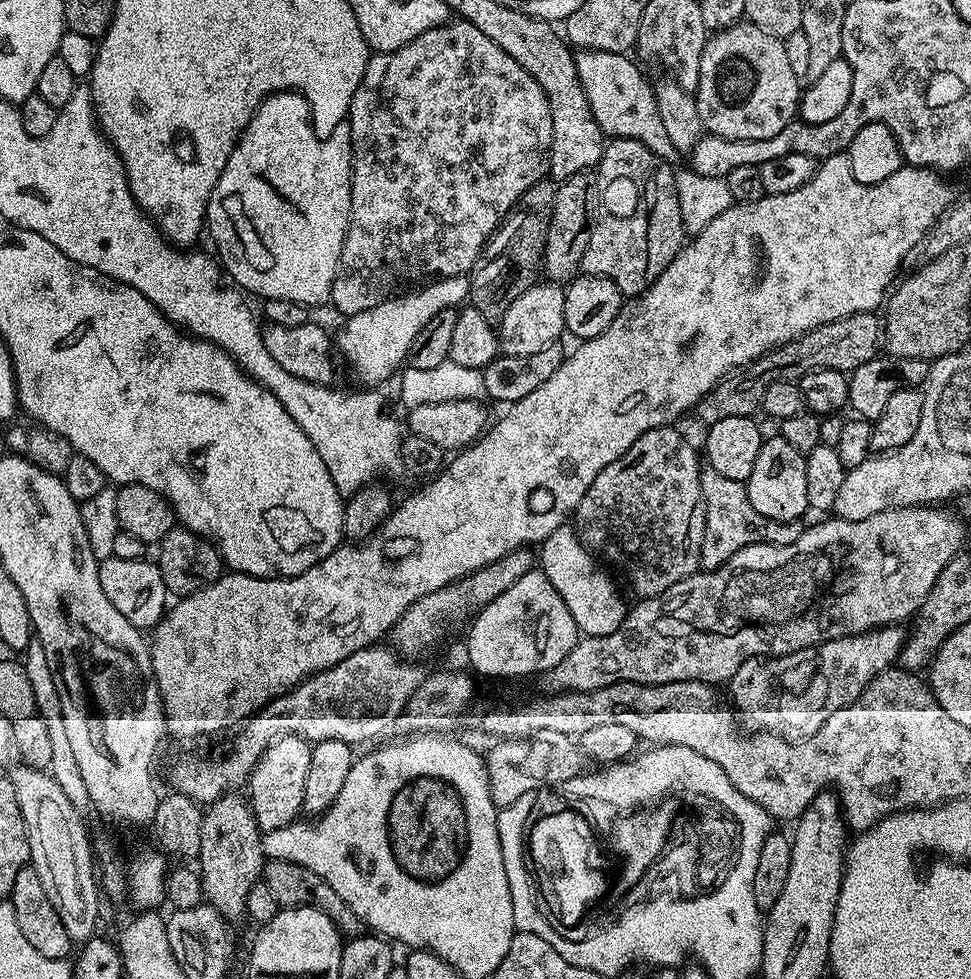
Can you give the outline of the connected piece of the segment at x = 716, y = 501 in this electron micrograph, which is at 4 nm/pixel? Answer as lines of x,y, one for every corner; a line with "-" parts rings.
704,466
700,469
700,485
704,499
704,537
700,547
700,568
715,570
738,550
751,544
789,544
800,537
800,520
767,520
750,506
748,489
734,478
722,478
718,470

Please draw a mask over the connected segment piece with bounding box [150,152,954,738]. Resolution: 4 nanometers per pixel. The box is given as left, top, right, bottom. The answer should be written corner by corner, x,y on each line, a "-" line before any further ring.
839,152
833,156
823,157
819,161
814,178
810,178
806,186
798,186
798,190
790,194
777,196
765,194
758,202
733,203
731,208
714,218
700,233
693,235
685,243
679,254
670,262
670,266
662,270
659,278
642,295
631,297
627,302
621,303
614,322
610,322
610,326
606,326
602,334
579,341
575,345
577,348
569,356
567,353
561,359
558,370
554,370
554,374
550,374
550,378
546,378
546,382
542,382
538,390
530,390
526,398
507,405
505,412
508,413
497,424
495,421
476,443
457,451
445,463
443,469
431,477
430,482
425,483
428,484
425,488
418,489
401,504
399,501
391,514
384,519
384,525
370,539
363,542
341,543
329,556
322,558
320,564
310,566
310,570
297,576
269,578
229,571
221,576
218,582
189,596
179,597
175,601
176,605
173,603
165,611
150,636
152,673
164,703
167,735
184,738
208,736
211,732
224,732
227,728
235,729
243,725
249,717
266,707
269,702
298,687
302,681
309,680
322,670
334,667
358,650
373,647
377,642
383,641
380,639
383,636
385,639
391,633
398,618
402,618
402,614
406,614
406,610
410,610
410,606
418,602
418,598
426,598
426,594
442,590
446,585
470,575
471,572
497,564
507,552
539,545
547,536
554,534
554,530
565,527
567,520
564,519
567,516
569,519
575,513
578,502
582,502
586,490
590,490
590,482
594,482
594,478
598,478
598,474
606,470
610,462
622,458
622,454
626,454
626,450
630,450
630,446
634,446
634,442
638,442
642,434
671,425
676,422
672,420
678,419
683,412
691,413
700,399
724,377
732,375
758,357
826,322
834,322
838,318
846,318
859,312
876,312
879,304
881,307
885,303
886,293
893,287
894,281
901,275
899,272
904,259
915,248
917,251
923,245
936,219
953,203
952,188
944,180
947,179
941,173
933,172
931,168
905,166
890,174
886,182
863,184
858,182
858,178
854,178
854,170
850,170
848,153

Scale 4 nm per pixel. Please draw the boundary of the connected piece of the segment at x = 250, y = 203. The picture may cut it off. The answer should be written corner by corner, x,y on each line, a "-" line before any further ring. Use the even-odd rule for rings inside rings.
274,92
264,99
258,106
254,118
240,135
240,141
234,146
214,190
210,194
208,203
208,219
206,221
207,235
212,235
212,244
216,247
215,255
222,265
223,271
230,277
231,283
245,293
253,292
264,300
286,298
290,302
298,302
305,306
320,304
329,299
332,294
332,283
336,277
336,269
340,266
340,255
344,239
348,233
348,219
350,218
350,190
352,189
352,135
347,122
338,125
330,138
323,140
316,136
316,129
312,127
312,111
306,98
299,92

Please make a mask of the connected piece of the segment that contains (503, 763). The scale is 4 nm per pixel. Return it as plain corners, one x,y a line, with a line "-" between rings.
540,730
526,740
500,740
493,744
496,745
485,755
488,787
493,802
502,810
524,794
563,785
570,778
581,775
588,764
579,743
558,730

